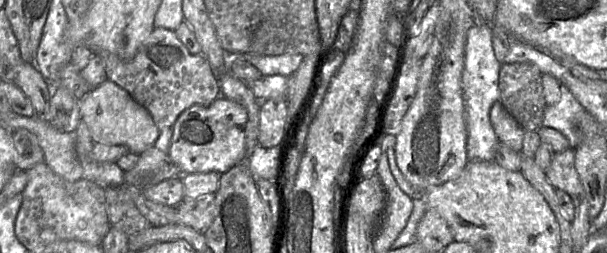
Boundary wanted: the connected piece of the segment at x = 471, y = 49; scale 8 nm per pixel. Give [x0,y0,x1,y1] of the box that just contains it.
[461,25,501,162]

